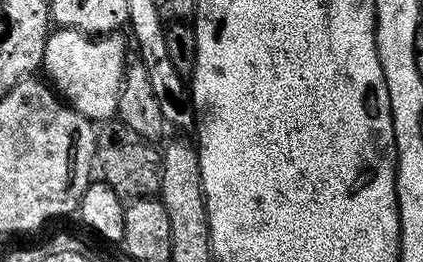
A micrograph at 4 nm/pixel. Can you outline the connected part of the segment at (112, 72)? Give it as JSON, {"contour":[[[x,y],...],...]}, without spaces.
{"contour":[[[59,28],[50,33],[45,43],[42,69],[47,70],[52,87],[77,113],[94,122],[110,121],[118,113],[118,100],[128,63],[127,46],[120,36],[92,36]]]}

